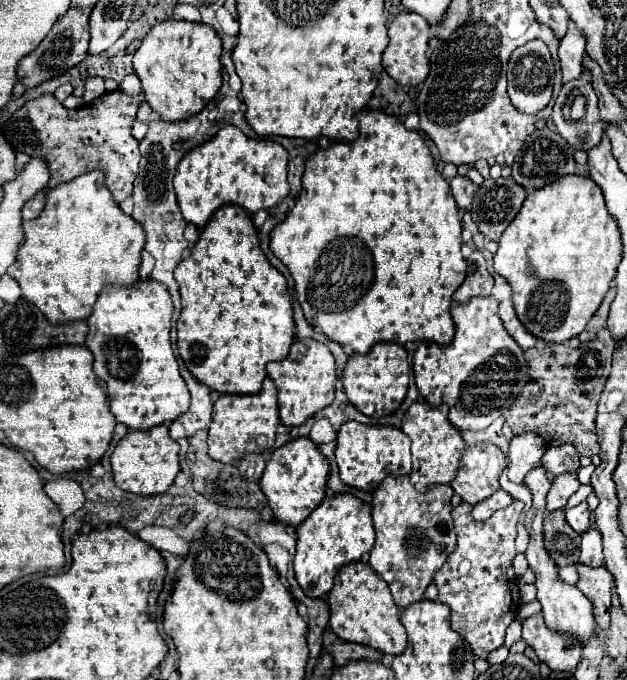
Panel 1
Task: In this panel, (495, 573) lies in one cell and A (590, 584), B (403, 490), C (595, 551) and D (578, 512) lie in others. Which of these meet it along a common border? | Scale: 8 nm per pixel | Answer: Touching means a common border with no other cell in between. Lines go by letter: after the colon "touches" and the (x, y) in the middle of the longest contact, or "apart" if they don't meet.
A: apart
B: touches (455, 544)
C: apart
D: apart

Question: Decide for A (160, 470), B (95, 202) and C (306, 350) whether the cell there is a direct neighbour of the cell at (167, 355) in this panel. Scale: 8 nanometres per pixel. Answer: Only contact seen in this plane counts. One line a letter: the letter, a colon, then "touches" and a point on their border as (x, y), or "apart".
A: touches (149, 428)
B: touches (104, 287)
C: apart

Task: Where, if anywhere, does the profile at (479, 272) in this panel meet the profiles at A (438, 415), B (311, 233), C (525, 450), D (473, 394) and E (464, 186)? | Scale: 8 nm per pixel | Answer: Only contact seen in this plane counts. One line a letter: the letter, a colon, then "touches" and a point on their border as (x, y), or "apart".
A: apart
B: touches (463, 280)
C: apart
D: touches (474, 297)
E: apart

